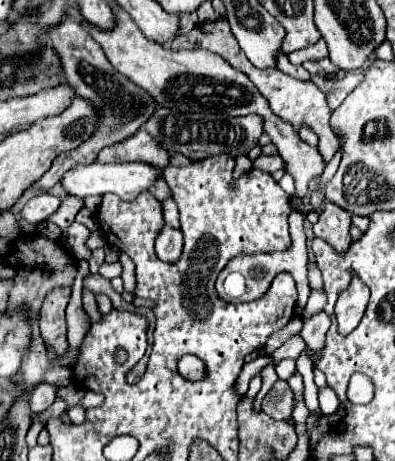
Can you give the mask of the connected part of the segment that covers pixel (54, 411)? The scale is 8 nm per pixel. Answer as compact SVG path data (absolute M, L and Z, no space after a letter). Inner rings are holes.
M57 397L49 409L41 411L41 415L31 415L31 423L41 421L41 423L45 425L49 419L53 419L53 417L61 417L65 411L67 411L67 403L65 403L65 399Z

